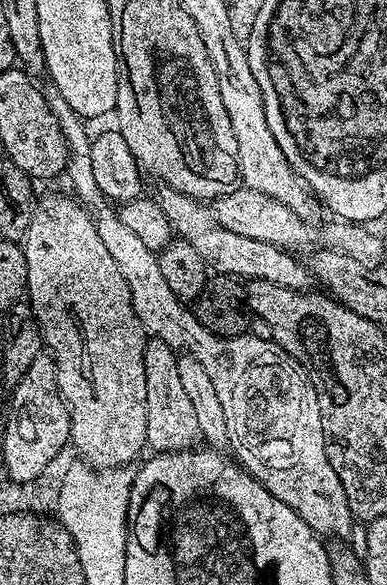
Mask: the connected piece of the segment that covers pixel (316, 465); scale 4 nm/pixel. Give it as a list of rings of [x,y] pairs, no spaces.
[[[55,89],[47,90],[45,96],[70,148],[65,178],[70,178],[73,194],[88,208],[100,233],[100,241],[104,241],[108,253],[112,253],[112,261],[116,261],[116,269],[120,269],[120,277],[128,281],[132,309],[136,309],[136,317],[147,336],[164,341],[175,352],[196,357],[196,361],[204,365],[224,408],[229,446],[234,446],[233,456],[244,470],[258,479],[276,501],[284,501],[284,505],[295,511],[319,537],[349,540],[350,527],[356,520],[350,511],[344,485],[340,485],[340,477],[336,477],[336,469],[332,469],[328,461],[320,401],[308,386],[302,364],[273,339],[261,339],[249,333],[225,339],[200,325],[193,310],[168,289],[160,274],[156,252],[148,249],[135,231],[128,229],[111,206],[102,204],[89,157],[92,135],[86,132],[84,119],[69,108],[68,101]]]

